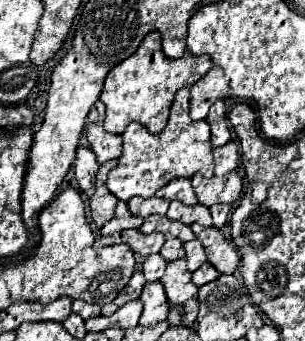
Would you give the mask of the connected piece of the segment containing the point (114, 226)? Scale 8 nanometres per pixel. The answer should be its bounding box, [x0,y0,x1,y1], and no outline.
[100,201,144,235]

